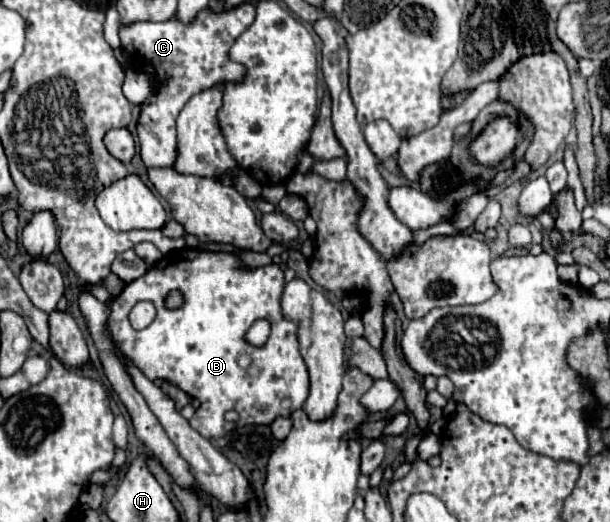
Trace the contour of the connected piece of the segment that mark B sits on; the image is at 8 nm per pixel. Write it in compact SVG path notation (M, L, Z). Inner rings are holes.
M183 249L179 253L165 255L155 267L151 267L143 277L127 283L123 291L111 301L111 335L115 345L129 357L145 377L163 379L181 387L187 395L197 399L201 405L189 419L189 425L201 433L205 439L223 437L241 425L271 425L277 417L289 417L293 411L301 409L309 395L309 371L299 353L295 325L287 321L281 313L281 293L285 281L279 265L271 263L259 269L241 269L237 257L231 253L209 253L199 249ZM169 291L181 291L183 305L177 309L167 309L165 299ZM139 301L151 301L157 307L155 321L143 331L135 331L129 325L129 311ZM267 319L271 323L271 335L263 347L253 347L247 343L245 333L257 321ZM243 355L251 357L249 367L241 367L239 359ZM235 411L239 415L237 423L225 421L225 413Z

